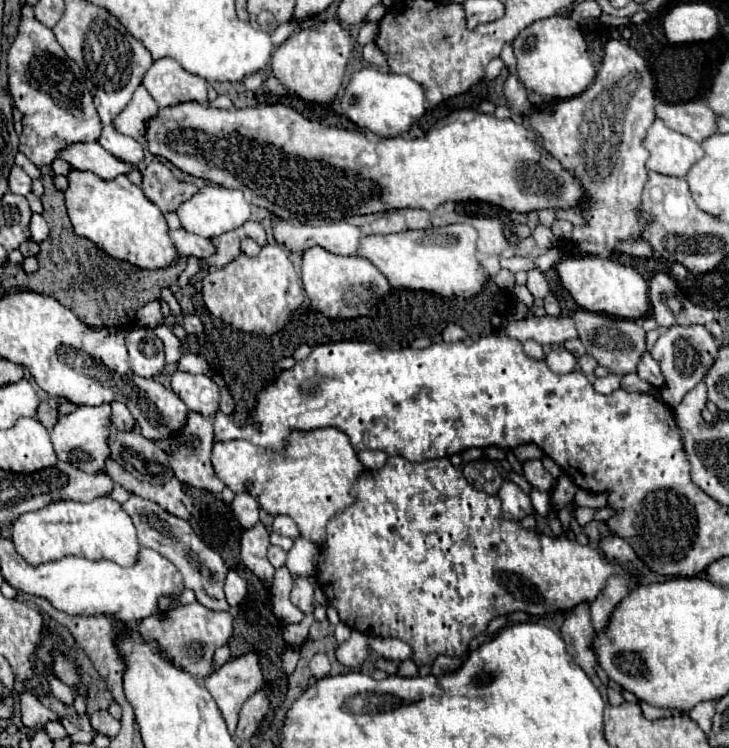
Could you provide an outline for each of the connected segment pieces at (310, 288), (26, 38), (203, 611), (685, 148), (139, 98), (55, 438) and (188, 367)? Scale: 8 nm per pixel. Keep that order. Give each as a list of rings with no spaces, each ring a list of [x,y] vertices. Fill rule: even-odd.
[[[310,247],[302,255],[302,283],[314,309],[330,319],[354,319],[368,315],[374,303],[390,291],[388,279],[364,257],[342,257],[324,247]],[[350,289],[354,299],[350,299]]]
[[[30,5],[22,7],[18,35],[16,35],[16,41],[12,43],[12,47],[8,51],[8,75],[10,75],[8,87],[10,87],[10,93],[12,93],[14,105],[16,105],[16,109],[20,109],[24,113],[24,119],[22,119],[24,131],[20,135],[18,151],[24,153],[36,167],[50,165],[58,157],[58,151],[64,149],[70,143],[78,143],[78,141],[86,143],[86,141],[98,139],[98,135],[102,131],[100,117],[94,109],[92,95],[90,95],[90,91],[84,83],[84,77],[80,75],[78,65],[64,53],[62,45],[56,41],[56,35],[52,33],[52,29],[44,27],[36,19],[34,9]]]
[[[194,601],[190,605],[174,605],[166,615],[152,615],[140,621],[140,631],[146,639],[156,639],[168,659],[178,663],[190,675],[202,679],[208,677],[214,667],[210,663],[216,647],[226,645],[232,637],[232,615],[230,611],[214,611]]]
[[[662,119],[652,123],[644,147],[650,151],[646,167],[670,177],[686,177],[690,167],[704,155],[700,143],[666,127]]]
[[[140,85],[132,97],[132,101],[126,105],[126,109],[112,121],[114,129],[122,135],[134,137],[144,141],[144,129],[146,119],[154,117],[158,113],[158,105],[154,103],[152,95],[146,91],[144,85]]]
[[[108,405],[78,407],[70,415],[60,417],[50,431],[56,457],[60,461],[68,461],[68,463],[76,465],[82,471],[102,471],[102,463],[110,457],[108,427],[106,427],[108,419],[110,419],[110,407]]]
[[[186,353],[178,359],[178,369],[186,373],[210,373],[206,359],[200,355],[192,355],[192,353]]]

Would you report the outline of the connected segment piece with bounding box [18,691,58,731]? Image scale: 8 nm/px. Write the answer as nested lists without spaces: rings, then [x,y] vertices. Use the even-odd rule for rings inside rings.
[[[24,691],[18,695],[20,701],[20,711],[22,711],[22,725],[28,727],[30,731],[38,731],[42,729],[50,719],[58,719],[58,715],[44,707],[32,693]]]

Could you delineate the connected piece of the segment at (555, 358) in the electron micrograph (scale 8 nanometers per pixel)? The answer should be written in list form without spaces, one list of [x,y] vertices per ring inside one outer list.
[[[558,347],[558,349],[552,349],[548,355],[546,355],[546,365],[554,371],[554,373],[570,373],[576,369],[576,357],[570,355],[570,351]]]

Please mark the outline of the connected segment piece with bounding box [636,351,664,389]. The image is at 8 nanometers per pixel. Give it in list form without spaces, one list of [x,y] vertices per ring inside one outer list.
[[[648,351],[642,355],[642,359],[640,359],[640,363],[638,363],[636,373],[638,373],[638,377],[640,377],[640,379],[648,381],[650,385],[654,385],[654,387],[658,387],[658,389],[662,389],[662,387],[664,387],[664,379],[662,379],[660,365],[658,365],[658,361],[656,361]]]

